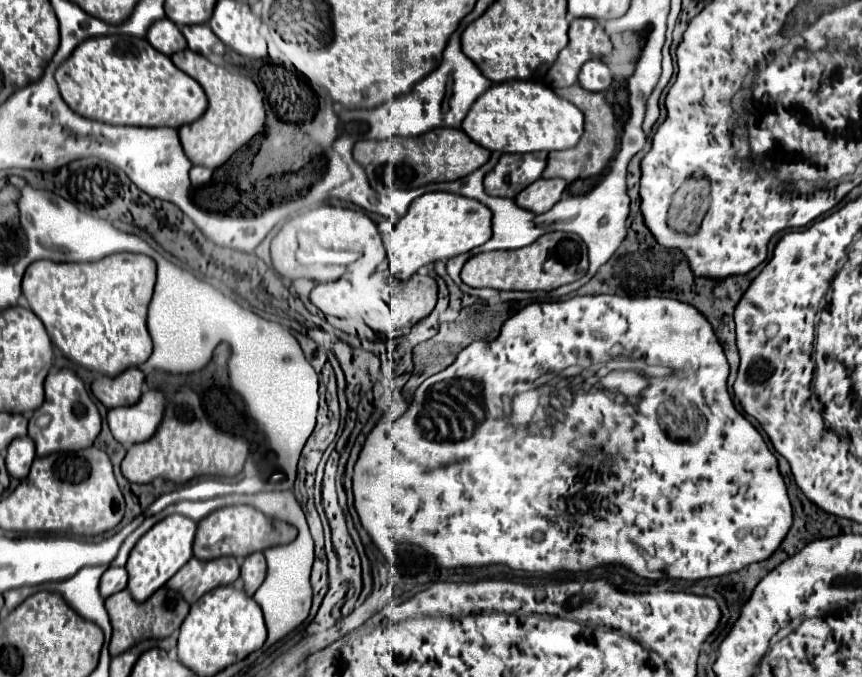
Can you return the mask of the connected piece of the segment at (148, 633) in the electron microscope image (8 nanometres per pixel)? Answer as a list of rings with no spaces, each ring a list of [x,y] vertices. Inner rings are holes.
[[[159,588],[143,604],[135,602],[127,590],[121,590],[121,592],[113,594],[113,596],[109,596],[105,600],[105,606],[107,606],[109,618],[111,618],[111,624],[113,624],[113,638],[109,642],[111,656],[119,656],[125,650],[129,650],[131,646],[135,646],[137,642],[147,640],[147,638],[155,638],[155,640],[167,638],[169,634],[173,634],[181,626],[181,622],[187,616],[187,608],[189,608],[187,604],[183,604],[179,594],[175,594],[175,592],[167,590],[167,588]]]

